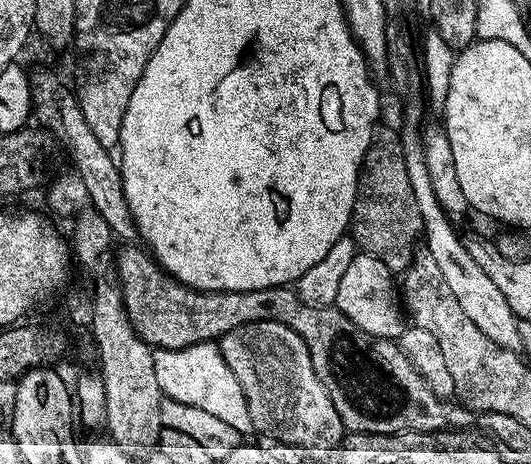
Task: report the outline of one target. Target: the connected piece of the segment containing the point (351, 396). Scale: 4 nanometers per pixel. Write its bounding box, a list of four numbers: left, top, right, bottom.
[119,246,474,434]

